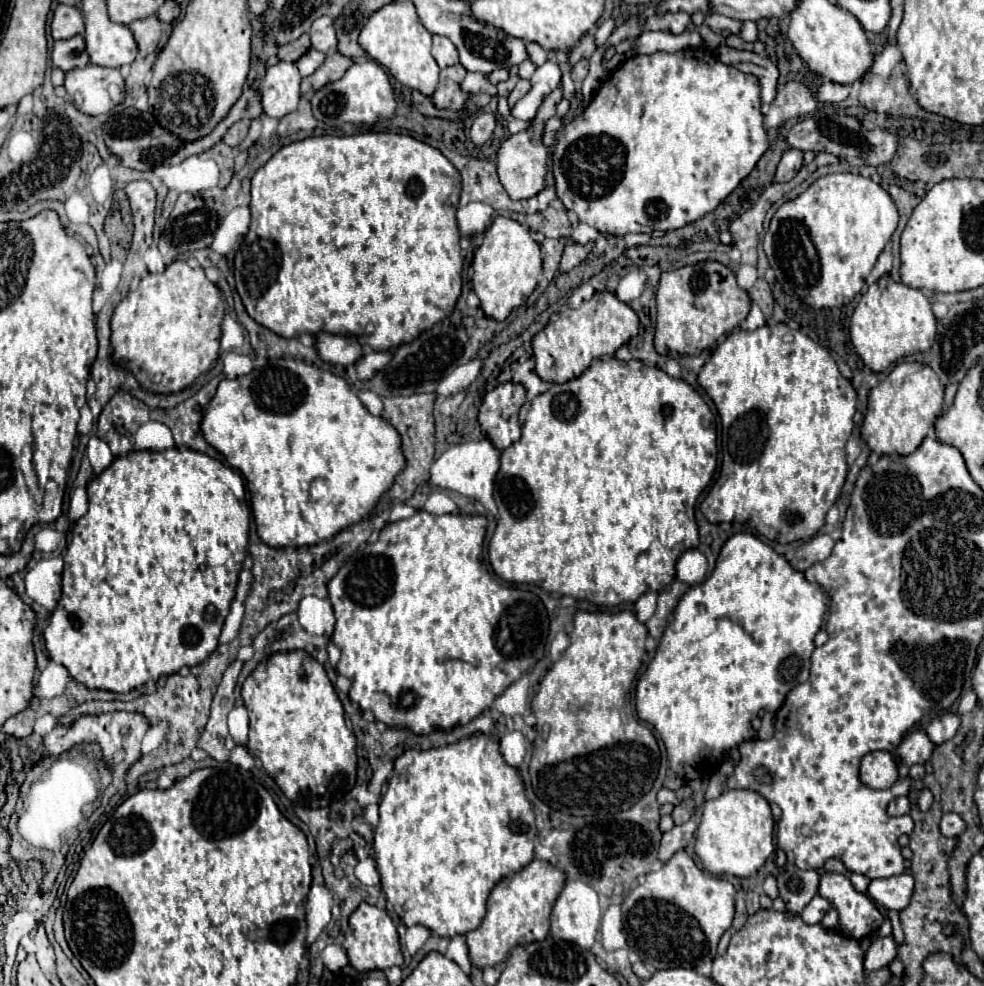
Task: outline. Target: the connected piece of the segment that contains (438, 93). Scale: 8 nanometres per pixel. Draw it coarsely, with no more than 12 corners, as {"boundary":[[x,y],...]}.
{"boundary":[[443,68],[433,104],[465,110],[471,94],[461,90],[465,68]]}

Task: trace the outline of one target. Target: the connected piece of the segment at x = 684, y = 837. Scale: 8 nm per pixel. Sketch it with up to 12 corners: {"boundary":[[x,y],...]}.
{"boundary":[[697,822],[673,826],[659,846],[659,860],[667,862],[683,850],[697,830]]}

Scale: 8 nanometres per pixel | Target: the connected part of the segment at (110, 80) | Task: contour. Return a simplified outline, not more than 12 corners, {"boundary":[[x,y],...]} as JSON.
{"boundary":[[97,64],[69,70],[65,88],[87,116],[125,100],[119,70]]}

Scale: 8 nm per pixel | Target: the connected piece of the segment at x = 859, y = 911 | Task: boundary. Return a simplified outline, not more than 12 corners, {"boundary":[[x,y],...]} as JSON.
{"boundary":[[825,872],[819,896],[839,914],[845,936],[861,940],[883,924],[877,904],[847,876]]}

